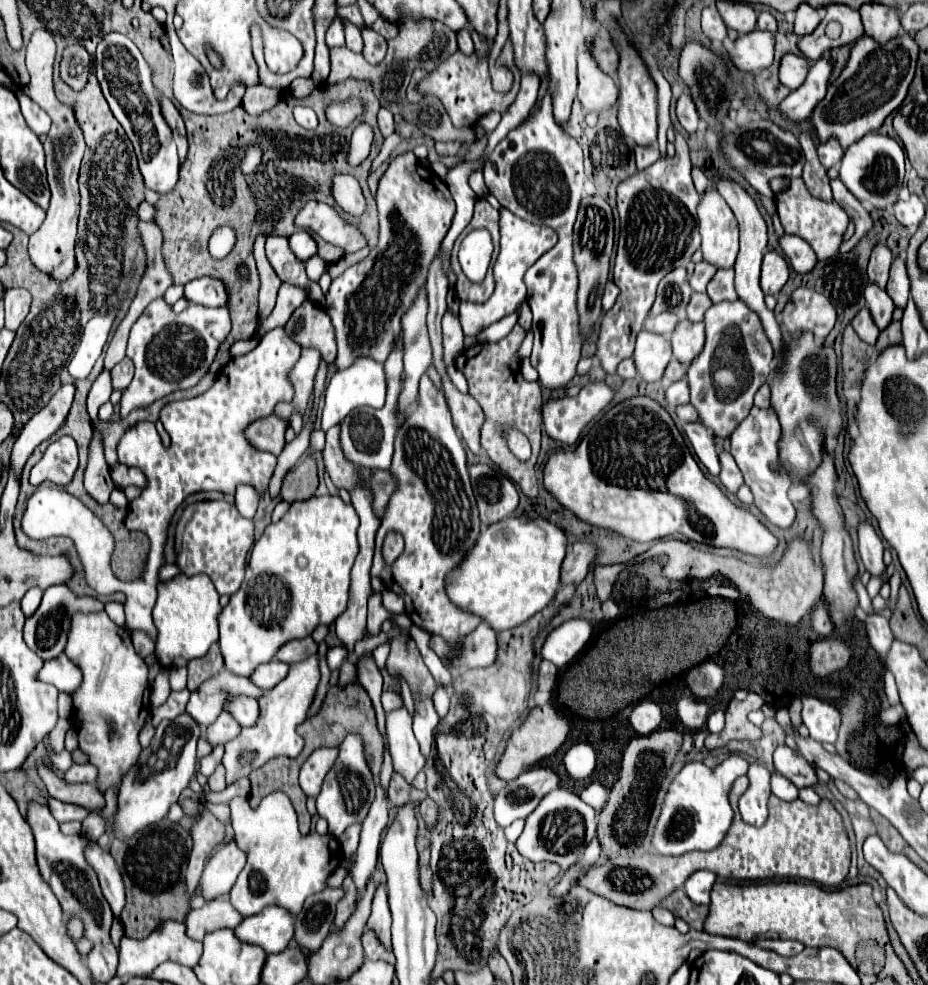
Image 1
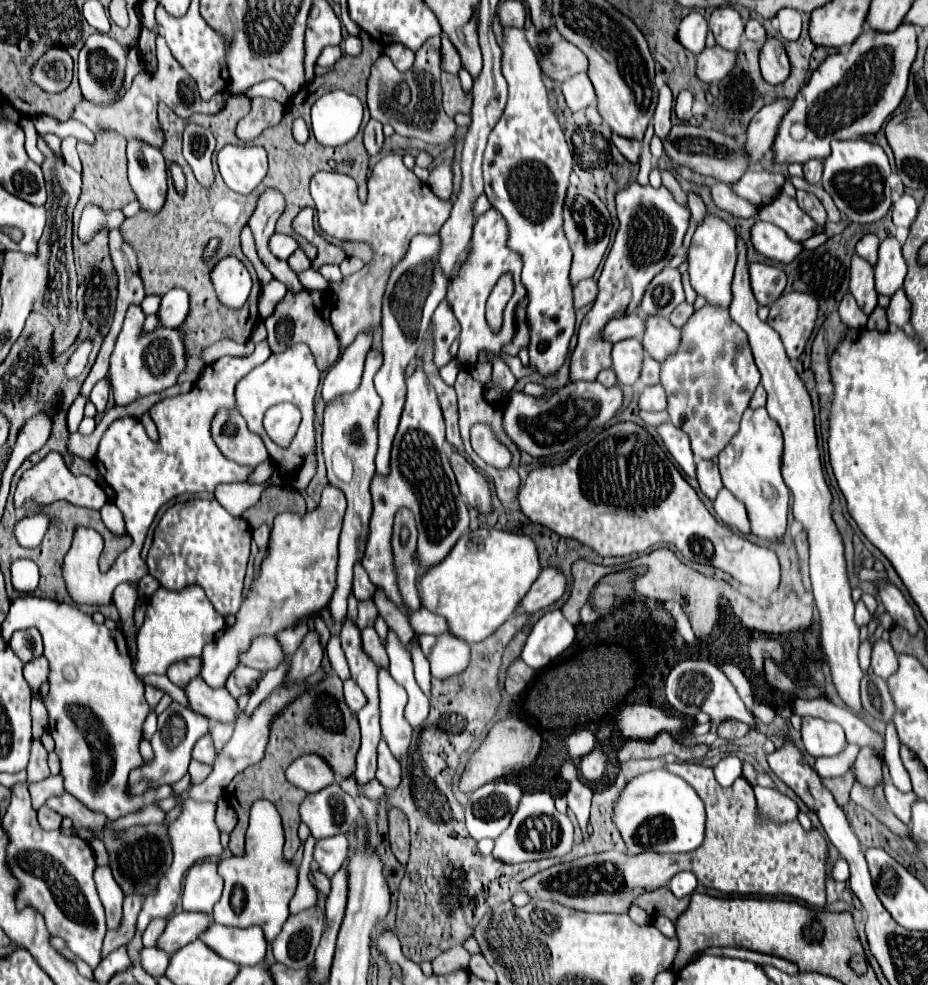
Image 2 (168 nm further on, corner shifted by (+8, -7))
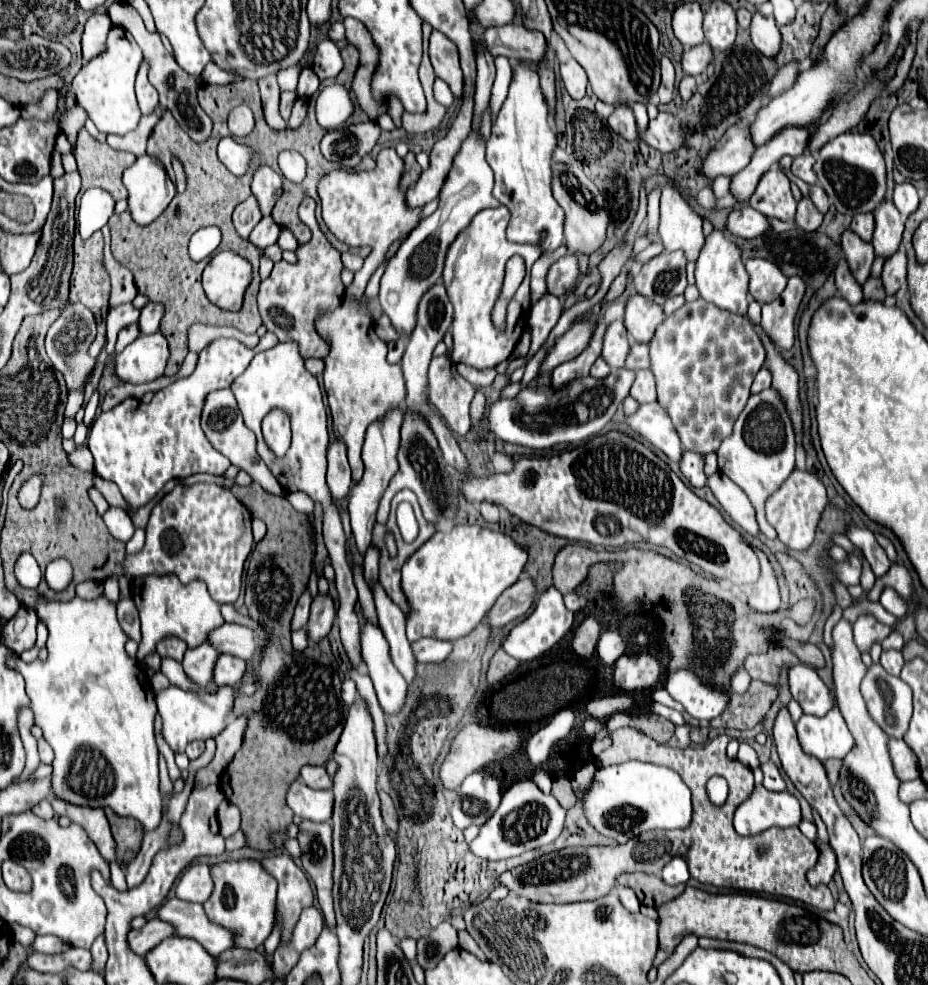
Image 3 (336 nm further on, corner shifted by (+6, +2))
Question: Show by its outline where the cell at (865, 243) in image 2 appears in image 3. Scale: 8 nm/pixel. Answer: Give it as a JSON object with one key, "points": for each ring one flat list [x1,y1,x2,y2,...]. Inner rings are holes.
{"points":[[858,214,858,216,854,216,850,228,852,228,862,240,870,242,870,240,872,240,872,232,874,232,874,216,872,216,872,214]]}

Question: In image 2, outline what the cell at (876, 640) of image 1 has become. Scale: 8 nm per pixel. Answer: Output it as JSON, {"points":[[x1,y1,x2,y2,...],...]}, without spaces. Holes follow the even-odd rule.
{"points":[[876,639,872,643,872,671,878,677,888,679,896,669,898,669,898,661,892,645,884,639]]}

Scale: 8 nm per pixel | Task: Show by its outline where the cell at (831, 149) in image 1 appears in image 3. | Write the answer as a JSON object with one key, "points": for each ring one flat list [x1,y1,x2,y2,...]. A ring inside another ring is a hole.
{"points":[[804,152,802,156,796,156,796,158,794,158,794,162,792,162,792,166,790,166,790,172,792,172,796,178,804,180,806,184,814,184,814,182,816,182,816,176,814,176,814,172,812,172,812,164,814,164,814,156,808,154,808,152]]}

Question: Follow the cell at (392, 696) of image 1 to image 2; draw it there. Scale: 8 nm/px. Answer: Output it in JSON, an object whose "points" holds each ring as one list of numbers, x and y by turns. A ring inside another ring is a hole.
{"points":[[352,677,344,681,344,697,346,697,348,707,350,707,354,713,358,713,358,711,368,703,368,699,366,699,364,693,362,693,362,689,356,685,356,681,354,681]]}

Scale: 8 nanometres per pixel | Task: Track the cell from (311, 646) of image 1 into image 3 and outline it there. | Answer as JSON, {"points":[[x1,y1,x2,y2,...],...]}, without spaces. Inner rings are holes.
{"points":[[222,624,208,634,206,642,214,646,220,654,232,654,242,660,250,660,256,652,254,632,240,624]]}

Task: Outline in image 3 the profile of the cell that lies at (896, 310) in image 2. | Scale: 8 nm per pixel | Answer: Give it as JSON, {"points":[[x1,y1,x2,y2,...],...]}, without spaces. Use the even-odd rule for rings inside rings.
{"points":[[902,246,890,258,884,260,882,282,884,282,888,296,894,296,894,292,900,286,906,286,906,254]]}

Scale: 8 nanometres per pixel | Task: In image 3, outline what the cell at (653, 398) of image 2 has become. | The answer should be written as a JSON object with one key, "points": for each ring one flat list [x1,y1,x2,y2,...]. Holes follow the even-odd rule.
{"points":[[638,370,630,388,630,396,638,402,656,402,656,384,650,370]]}

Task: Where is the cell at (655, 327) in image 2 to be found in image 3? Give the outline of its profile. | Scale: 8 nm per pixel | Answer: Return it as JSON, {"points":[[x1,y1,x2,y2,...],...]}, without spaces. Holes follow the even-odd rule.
{"points":[[634,294,626,302,624,312,624,326,628,338,634,342,650,342,654,328,664,320,664,312,652,300,646,300,640,294]]}

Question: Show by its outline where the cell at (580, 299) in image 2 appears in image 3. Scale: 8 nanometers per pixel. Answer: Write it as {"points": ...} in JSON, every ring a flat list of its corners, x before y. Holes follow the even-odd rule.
{"points":[[574,256,560,258,548,268,548,274,546,274,548,292,560,298,562,292,566,292,566,288,574,286,576,278,578,278,578,262,574,260]]}

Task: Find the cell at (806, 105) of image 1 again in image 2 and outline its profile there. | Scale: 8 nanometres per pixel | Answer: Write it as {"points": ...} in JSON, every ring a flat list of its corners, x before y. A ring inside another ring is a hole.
{"points":[[778,99,778,101,772,101,770,105,764,105,754,115,746,133,746,141,748,141,748,149,752,149,752,157,762,157,772,149,772,143,778,135,780,121,788,113,790,105,792,101]]}

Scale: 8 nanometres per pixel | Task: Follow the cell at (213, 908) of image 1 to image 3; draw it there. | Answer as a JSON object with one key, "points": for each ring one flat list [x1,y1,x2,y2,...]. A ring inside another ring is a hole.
{"points":[[150,918,140,930,128,932,128,946,130,946,130,950,134,954,144,956,146,952,150,952,150,948,154,948,156,944,160,944,168,936,172,936,170,926,162,924,160,920]]}

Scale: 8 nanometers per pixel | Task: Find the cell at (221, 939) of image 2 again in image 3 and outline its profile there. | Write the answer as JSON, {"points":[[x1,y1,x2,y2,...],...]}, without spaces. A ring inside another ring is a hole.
{"points":[[170,898,160,908,156,908,154,916,162,922,168,922,174,930,174,936,192,938,214,956,218,956,218,952,224,952,226,948,234,948,230,932,218,928,218,924,210,924,200,904]]}

